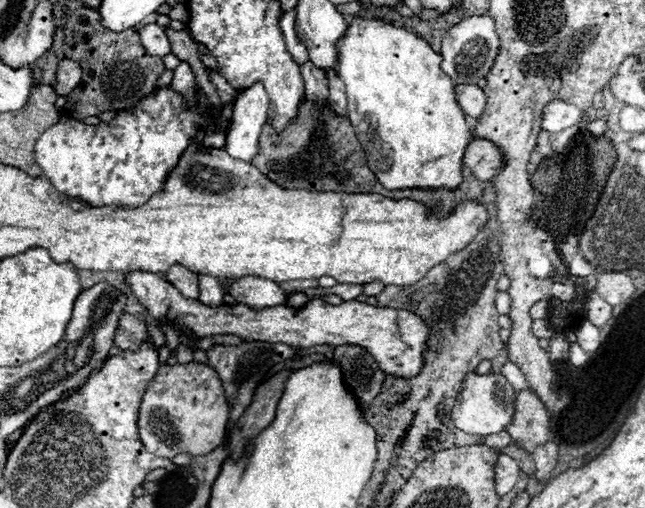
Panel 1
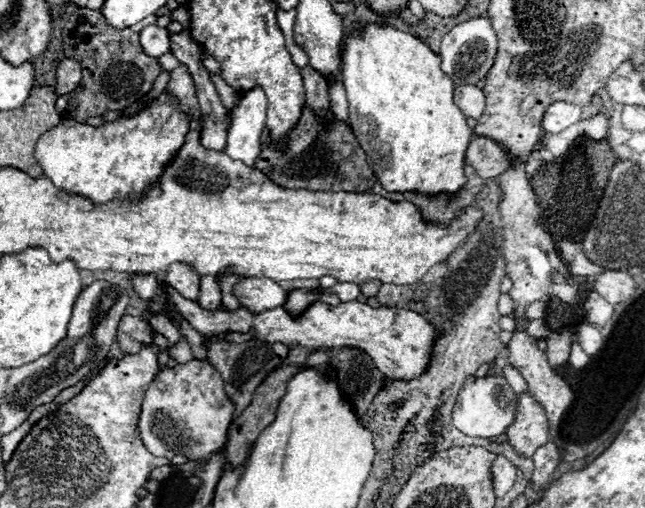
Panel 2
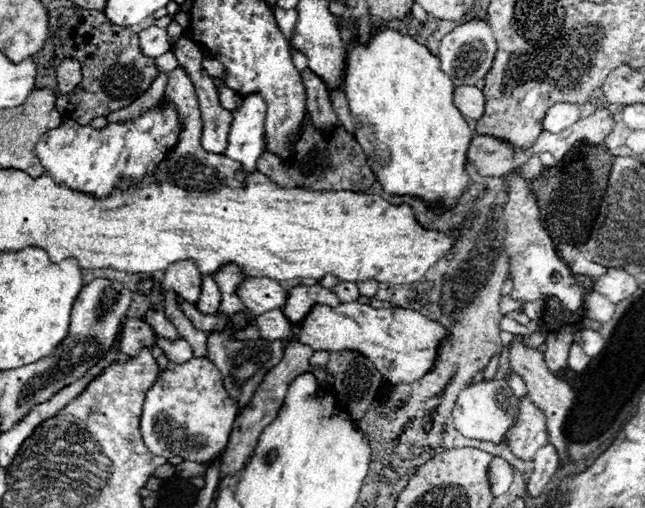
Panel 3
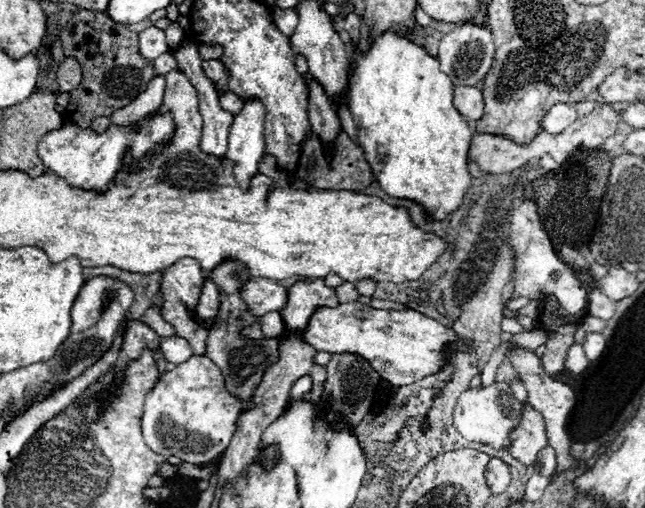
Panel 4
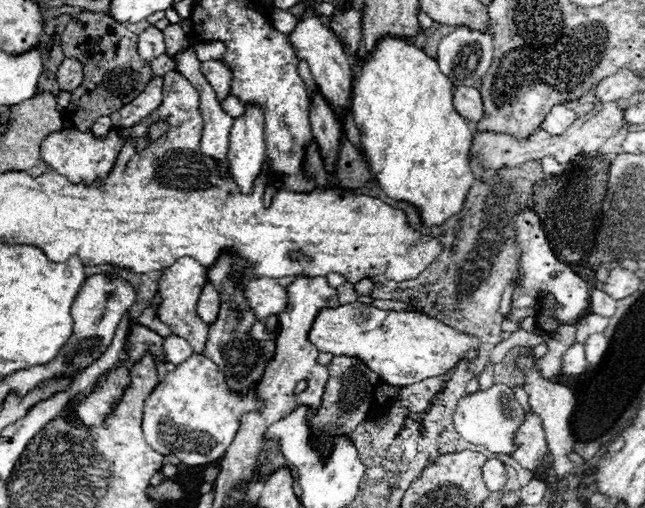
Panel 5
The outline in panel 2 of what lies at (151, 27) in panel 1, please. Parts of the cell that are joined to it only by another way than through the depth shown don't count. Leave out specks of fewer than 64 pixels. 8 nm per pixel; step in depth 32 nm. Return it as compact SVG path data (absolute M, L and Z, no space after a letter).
M154 24L140 30L140 44L144 48L144 54L152 57L160 57L170 52L169 34L166 28Z

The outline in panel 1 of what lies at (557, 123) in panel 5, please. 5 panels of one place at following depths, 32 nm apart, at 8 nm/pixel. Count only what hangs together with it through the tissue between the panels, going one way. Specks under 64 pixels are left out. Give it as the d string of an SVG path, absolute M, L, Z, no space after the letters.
M562 100L548 102L542 112L542 130L558 134L564 128L574 126L580 120L580 108L566 104Z

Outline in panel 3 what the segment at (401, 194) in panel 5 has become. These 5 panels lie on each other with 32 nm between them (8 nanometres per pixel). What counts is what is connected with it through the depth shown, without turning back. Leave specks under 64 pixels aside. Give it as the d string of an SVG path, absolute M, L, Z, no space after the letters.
M372 28L366 42L360 42L358 38L350 40L344 90L350 104L350 114L354 116L354 136L364 148L370 168L382 188L388 194L410 194L424 198L428 204L440 200L446 208L454 206L468 186L466 150L474 132L452 102L454 84L450 76L440 70L440 58L434 56L424 44L418 44L410 34L402 34L392 28Z

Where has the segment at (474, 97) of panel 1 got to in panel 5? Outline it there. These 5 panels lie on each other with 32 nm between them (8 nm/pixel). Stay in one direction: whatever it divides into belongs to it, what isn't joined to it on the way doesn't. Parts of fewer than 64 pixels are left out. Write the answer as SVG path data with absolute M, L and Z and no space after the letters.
M458 86L454 88L454 106L462 118L478 122L484 116L484 104L482 94L476 88L470 86Z

